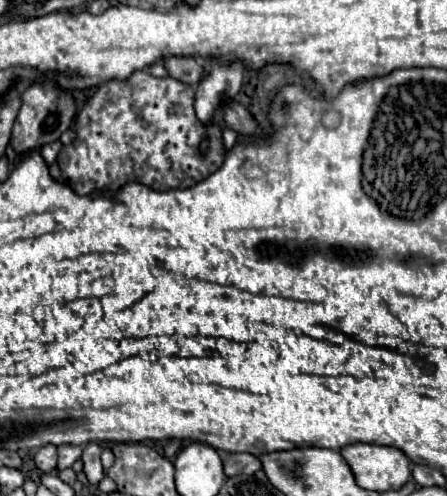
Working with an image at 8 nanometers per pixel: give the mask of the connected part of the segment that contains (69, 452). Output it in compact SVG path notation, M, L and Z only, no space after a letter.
M60 445L60 447L58 447L58 469L72 467L72 463L74 463L76 459L80 459L80 455L82 455L82 447Z

